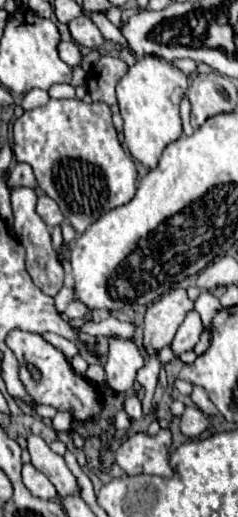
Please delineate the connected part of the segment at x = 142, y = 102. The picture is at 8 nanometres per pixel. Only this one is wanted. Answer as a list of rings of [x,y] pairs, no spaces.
[[[148,56],[148,58],[138,60],[134,66],[130,66],[128,74],[118,82],[116,92],[118,92],[120,114],[124,118],[124,142],[130,150],[130,154],[138,162],[142,162],[142,166],[146,170],[152,170],[158,164],[164,148],[182,136],[182,122],[180,122],[178,108],[180,108],[180,100],[182,100],[186,88],[188,88],[188,76],[184,72],[180,72],[178,68],[174,68],[170,62],[158,60],[156,56]]]

